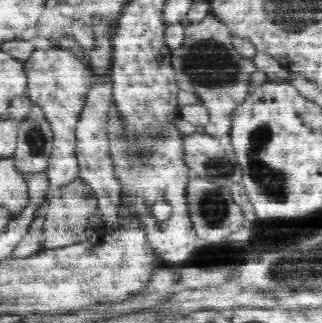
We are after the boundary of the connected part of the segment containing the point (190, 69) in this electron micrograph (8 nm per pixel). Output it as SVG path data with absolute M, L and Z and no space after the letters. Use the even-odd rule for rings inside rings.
M214 13L196 22L186 22L184 42L172 49L172 67L179 88L193 92L208 109L210 125L205 132L212 136L230 136L233 116L252 90L252 74L258 70L252 56L246 56L232 44L230 24Z

